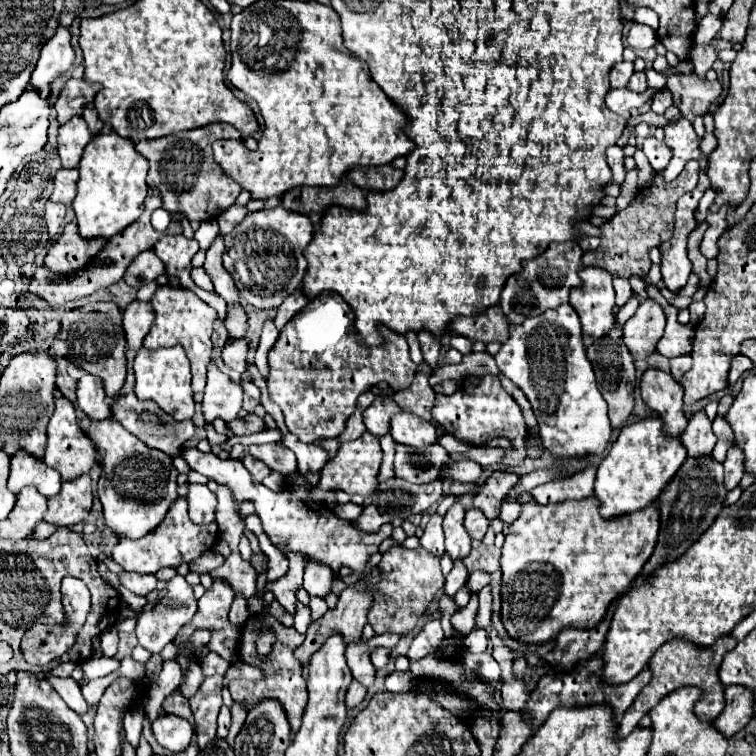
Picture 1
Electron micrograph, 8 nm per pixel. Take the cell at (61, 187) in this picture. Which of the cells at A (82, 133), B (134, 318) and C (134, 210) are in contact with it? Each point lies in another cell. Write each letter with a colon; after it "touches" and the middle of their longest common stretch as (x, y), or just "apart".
A: touches (69, 168)
B: apart
C: touches (76, 186)

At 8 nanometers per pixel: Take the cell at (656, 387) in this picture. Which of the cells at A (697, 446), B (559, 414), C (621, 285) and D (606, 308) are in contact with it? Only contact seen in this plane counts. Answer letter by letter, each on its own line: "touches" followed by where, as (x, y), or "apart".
A: touches (684, 428)
B: apart
C: apart
D: apart

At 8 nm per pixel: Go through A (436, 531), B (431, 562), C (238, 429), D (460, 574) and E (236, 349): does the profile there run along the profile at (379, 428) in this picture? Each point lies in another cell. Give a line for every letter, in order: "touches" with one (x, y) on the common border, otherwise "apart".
A: apart
B: apart
C: apart
D: apart
E: apart

